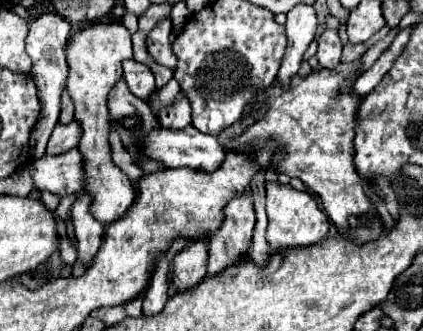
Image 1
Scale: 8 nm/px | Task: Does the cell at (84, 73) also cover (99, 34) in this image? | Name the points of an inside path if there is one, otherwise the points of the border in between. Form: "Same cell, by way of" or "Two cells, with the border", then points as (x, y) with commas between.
Same cell, by way of (92, 74)

